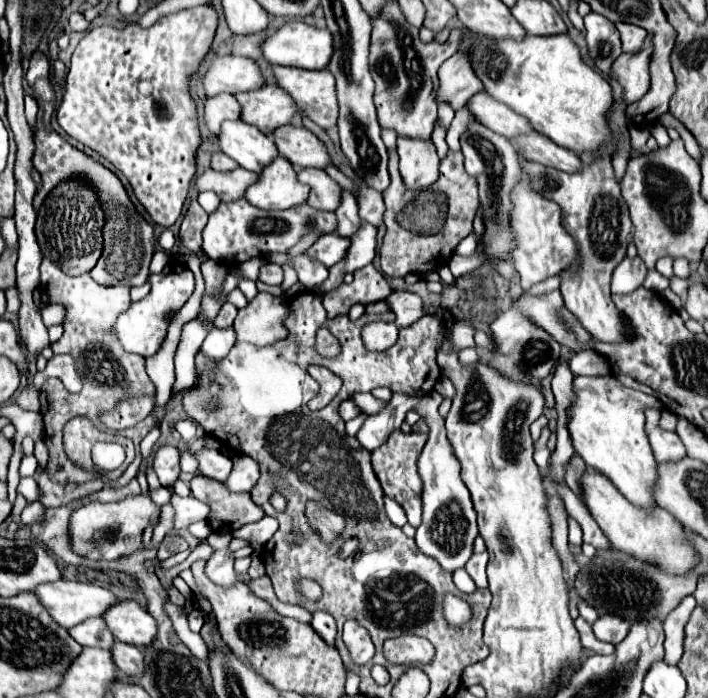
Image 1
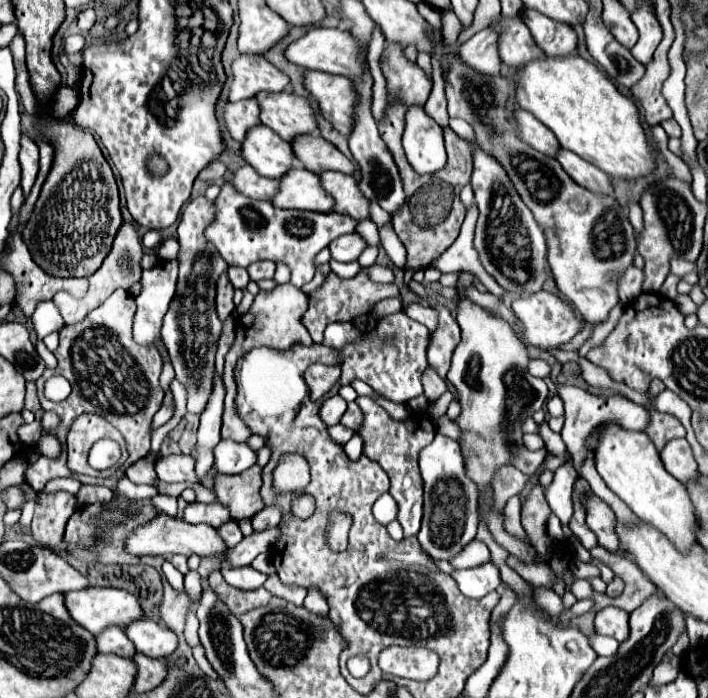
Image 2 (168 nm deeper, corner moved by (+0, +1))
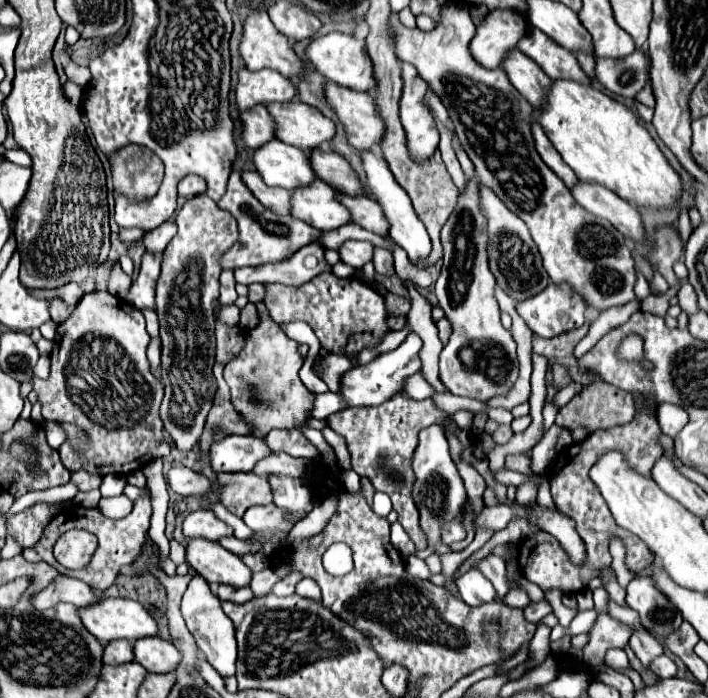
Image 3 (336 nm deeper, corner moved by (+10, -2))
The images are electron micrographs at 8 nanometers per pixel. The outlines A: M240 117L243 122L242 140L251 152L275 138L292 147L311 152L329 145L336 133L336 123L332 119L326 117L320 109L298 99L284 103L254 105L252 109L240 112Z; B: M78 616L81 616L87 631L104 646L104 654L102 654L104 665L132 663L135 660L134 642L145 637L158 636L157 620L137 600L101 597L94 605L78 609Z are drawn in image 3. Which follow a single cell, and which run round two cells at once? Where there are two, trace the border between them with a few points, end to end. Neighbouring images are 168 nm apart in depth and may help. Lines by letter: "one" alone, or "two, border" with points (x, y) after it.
A: two, border (266, 104), (266, 109), (276, 122), (276, 137)
B: two, border (133, 642), (130, 639), (118, 638), (103, 645)

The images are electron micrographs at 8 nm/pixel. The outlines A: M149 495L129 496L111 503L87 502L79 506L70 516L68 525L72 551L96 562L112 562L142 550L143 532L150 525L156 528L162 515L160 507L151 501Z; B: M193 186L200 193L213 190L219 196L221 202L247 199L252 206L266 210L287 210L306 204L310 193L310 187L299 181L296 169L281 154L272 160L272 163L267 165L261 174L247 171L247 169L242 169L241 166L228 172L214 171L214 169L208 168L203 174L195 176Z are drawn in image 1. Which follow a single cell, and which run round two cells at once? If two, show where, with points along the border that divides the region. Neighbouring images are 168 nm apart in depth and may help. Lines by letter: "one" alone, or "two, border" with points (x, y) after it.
A: one
B: two, border (260, 174), (259, 178), (246, 189), (243, 195), (244, 198)

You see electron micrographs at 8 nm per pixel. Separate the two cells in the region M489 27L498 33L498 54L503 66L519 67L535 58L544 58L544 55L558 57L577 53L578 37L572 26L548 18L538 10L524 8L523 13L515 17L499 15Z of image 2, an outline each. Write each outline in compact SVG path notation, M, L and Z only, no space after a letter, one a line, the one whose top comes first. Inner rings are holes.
M524 8L520 17L544 55L558 57L577 53L578 37L571 25L555 21L531 8Z
M499 15L489 27L498 33L498 54L503 66L519 67L535 58L544 58L543 50L537 46L520 16Z

